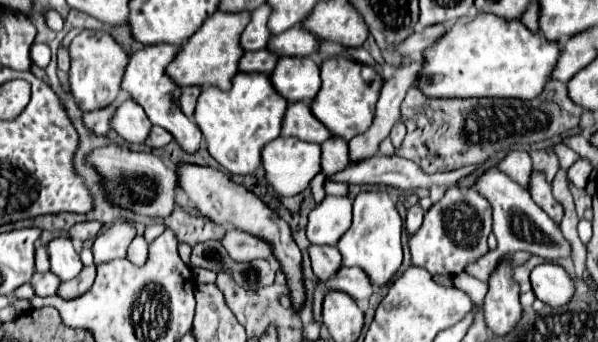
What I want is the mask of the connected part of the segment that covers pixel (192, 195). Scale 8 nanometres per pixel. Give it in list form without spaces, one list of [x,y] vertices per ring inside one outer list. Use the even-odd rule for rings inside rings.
[[[180,163],[178,165],[178,187],[188,195],[188,199],[196,205],[196,209],[212,219],[214,223],[224,223],[228,221],[240,231],[252,233],[264,241],[268,241],[274,247],[274,255],[282,265],[282,271],[286,273],[288,287],[292,291],[292,303],[294,309],[302,307],[304,301],[304,285],[302,285],[302,255],[298,245],[294,243],[290,235],[290,227],[286,221],[282,221],[272,209],[268,209],[252,191],[248,191],[242,185],[232,183],[222,171],[212,169],[212,167],[200,167],[200,165],[190,165],[190,163]]]

